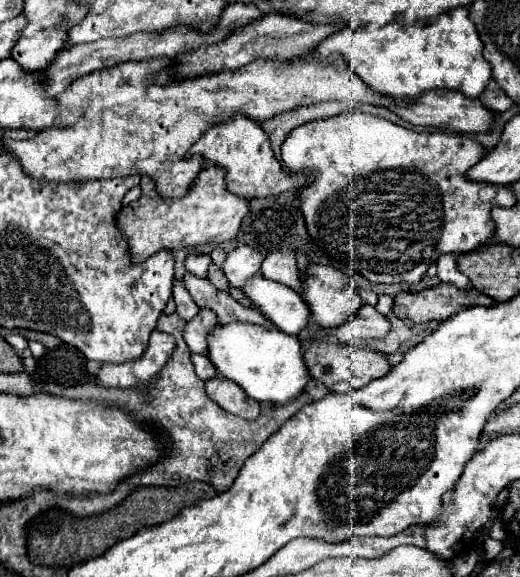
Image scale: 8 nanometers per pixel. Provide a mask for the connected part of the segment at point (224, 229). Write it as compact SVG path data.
M208 166L200 172L200 178L194 182L184 198L164 200L148 176L142 178L142 196L124 206L118 214L118 226L130 242L130 252L134 262L142 262L156 254L158 250L188 248L196 244L220 244L232 240L242 224L242 218L248 214L248 200L244 196L234 196L224 188L224 168Z

